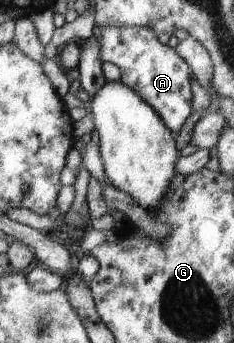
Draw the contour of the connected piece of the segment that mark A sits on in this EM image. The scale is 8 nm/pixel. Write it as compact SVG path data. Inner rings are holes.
M101 27L100 59L111 62L121 70L122 83L151 105L171 132L180 131L191 115L191 73L187 63L171 47L162 45L157 33L147 27Z

